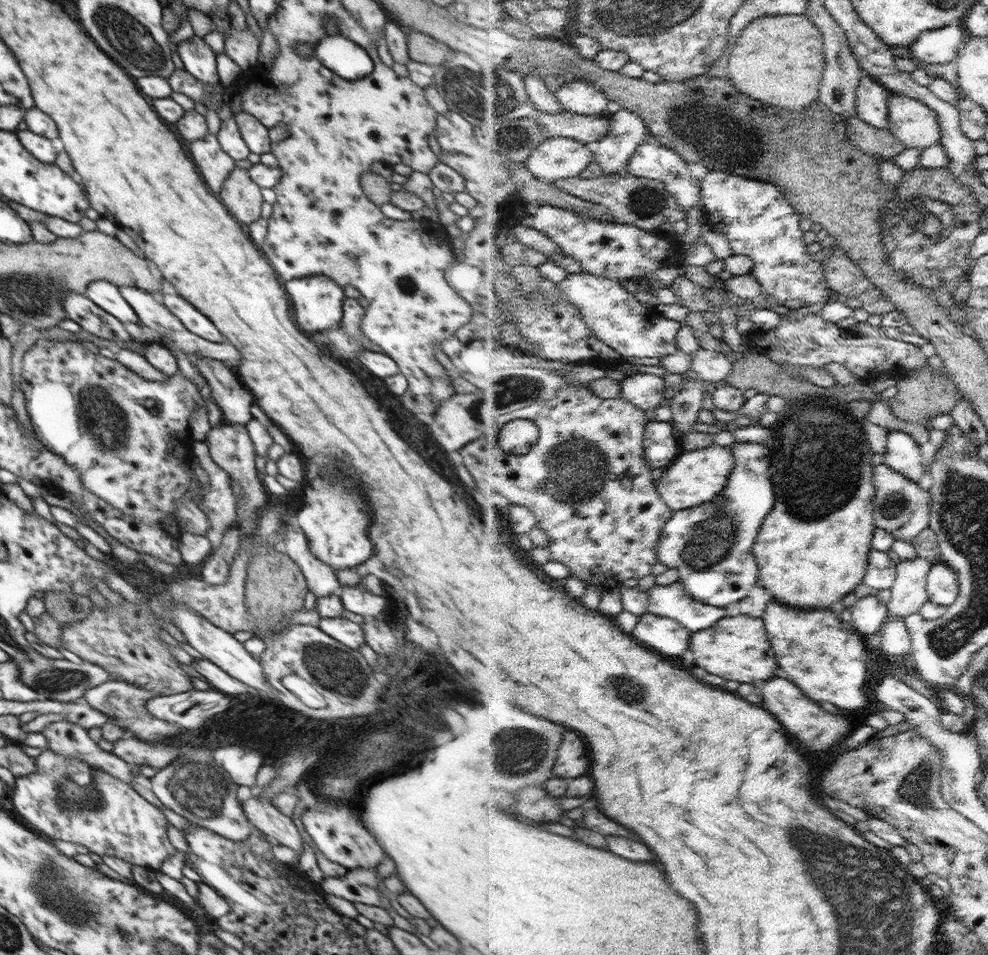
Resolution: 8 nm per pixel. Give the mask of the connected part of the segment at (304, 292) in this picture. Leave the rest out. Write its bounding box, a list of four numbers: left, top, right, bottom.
[282,275,344,332]

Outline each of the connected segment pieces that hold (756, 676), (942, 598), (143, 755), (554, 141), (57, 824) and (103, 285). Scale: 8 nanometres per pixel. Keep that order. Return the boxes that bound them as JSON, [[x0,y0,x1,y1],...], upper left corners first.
[[692,615,778,682],[928,561,958,607],[112,735,186,769],[526,137,596,183],[11,748,178,872],[84,280,138,322]]

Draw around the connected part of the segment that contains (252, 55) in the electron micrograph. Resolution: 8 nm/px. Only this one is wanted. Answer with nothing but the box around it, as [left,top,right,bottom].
[225,27,264,70]

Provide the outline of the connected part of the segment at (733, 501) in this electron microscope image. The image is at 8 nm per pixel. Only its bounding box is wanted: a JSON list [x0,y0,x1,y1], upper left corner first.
[659,442,779,608]

